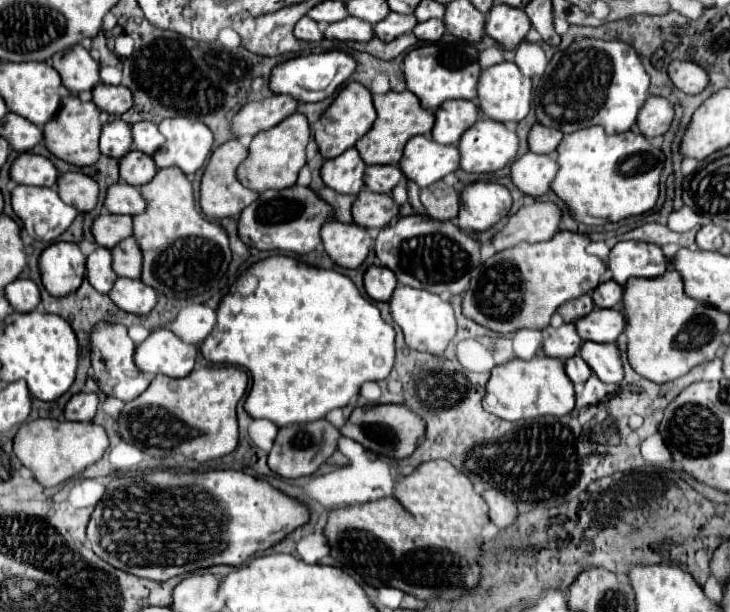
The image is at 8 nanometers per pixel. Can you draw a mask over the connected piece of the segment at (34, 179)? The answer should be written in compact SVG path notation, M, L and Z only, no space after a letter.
M22 153L10 169L10 177L14 183L20 185L40 185L40 187L56 187L58 183L58 169L54 163L42 155Z

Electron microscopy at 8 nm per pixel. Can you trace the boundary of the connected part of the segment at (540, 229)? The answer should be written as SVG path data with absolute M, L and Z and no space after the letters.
M534 201L532 205L520 207L516 215L512 215L506 227L492 239L496 251L502 251L520 241L538 243L552 239L562 221L562 209L552 201Z

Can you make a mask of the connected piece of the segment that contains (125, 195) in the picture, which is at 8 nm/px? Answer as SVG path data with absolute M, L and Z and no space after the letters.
M118 183L108 189L104 207L116 215L140 215L146 211L146 199L138 187Z

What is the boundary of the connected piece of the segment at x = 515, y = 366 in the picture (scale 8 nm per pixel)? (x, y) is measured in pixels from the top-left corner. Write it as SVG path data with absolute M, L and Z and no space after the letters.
M536 355L530 361L512 359L492 369L482 403L484 409L506 421L534 419L542 415L562 417L574 409L574 385L564 373L564 361L548 355Z

